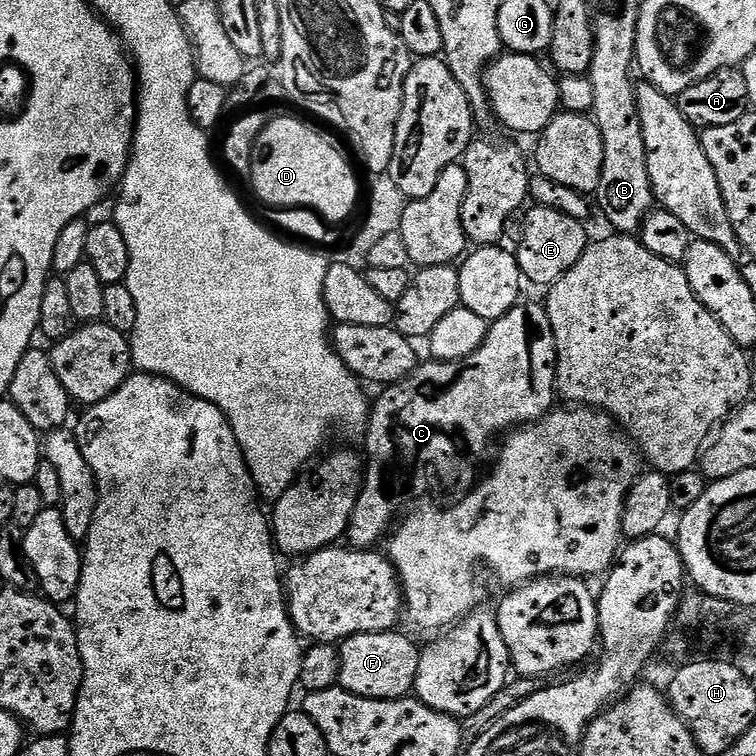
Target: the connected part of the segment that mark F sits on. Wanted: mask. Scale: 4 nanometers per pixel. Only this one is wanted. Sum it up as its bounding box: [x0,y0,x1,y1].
[339,630,421,700]

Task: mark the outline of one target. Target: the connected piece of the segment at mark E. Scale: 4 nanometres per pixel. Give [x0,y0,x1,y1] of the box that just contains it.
[514,206,590,286]

